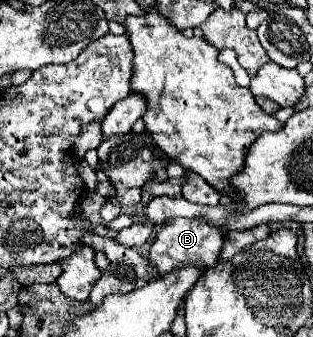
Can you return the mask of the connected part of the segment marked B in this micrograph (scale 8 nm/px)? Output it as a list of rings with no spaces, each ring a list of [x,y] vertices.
[[[169,218],[155,236],[155,242],[149,250],[149,258],[157,264],[159,274],[167,274],[183,264],[201,264],[203,268],[213,266],[219,260],[223,246],[223,234],[207,218]]]

